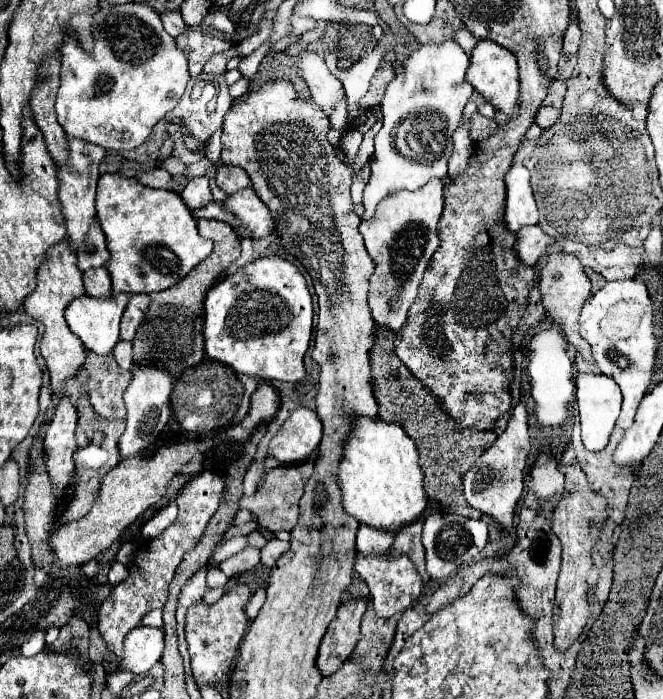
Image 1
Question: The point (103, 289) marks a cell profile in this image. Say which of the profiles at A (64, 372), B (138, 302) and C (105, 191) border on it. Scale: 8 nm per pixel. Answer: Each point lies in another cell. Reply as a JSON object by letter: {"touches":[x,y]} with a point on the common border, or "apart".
{"A":{"touches":[83,283]},"B":"apart","C":{"touches":[110,278]}}

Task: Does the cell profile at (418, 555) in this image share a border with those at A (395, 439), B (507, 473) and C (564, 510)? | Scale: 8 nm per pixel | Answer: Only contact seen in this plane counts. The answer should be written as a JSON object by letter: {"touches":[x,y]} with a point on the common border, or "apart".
{"A":{"touches":[407,524]},"B":"apart","C":"apart"}

